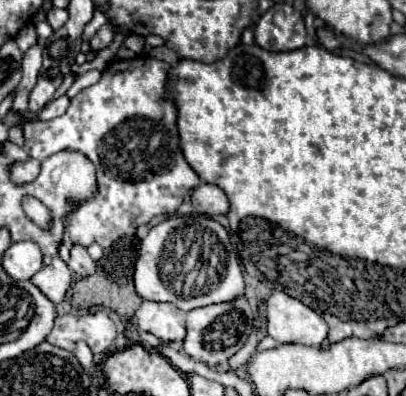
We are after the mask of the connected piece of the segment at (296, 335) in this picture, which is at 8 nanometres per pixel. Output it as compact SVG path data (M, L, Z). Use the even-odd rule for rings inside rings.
M275 291L267 299L269 335L279 343L319 347L327 339L327 323L301 301Z

